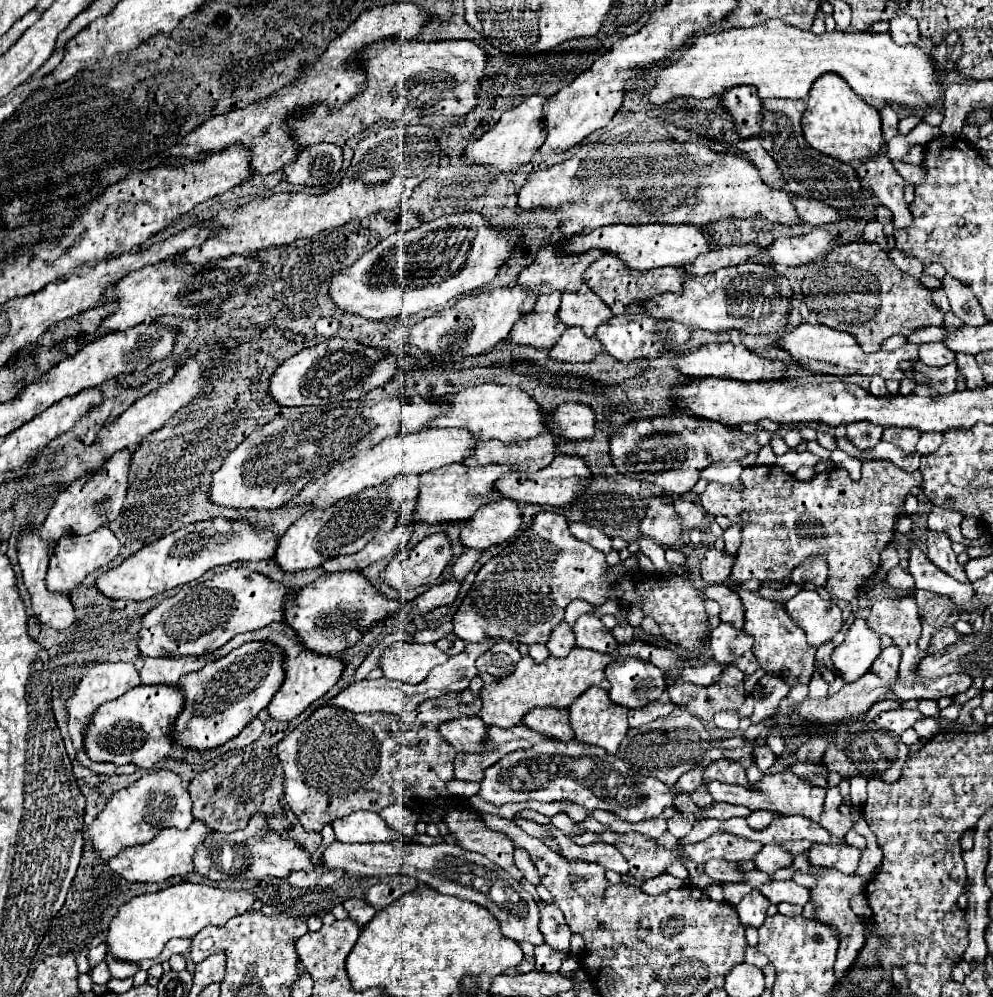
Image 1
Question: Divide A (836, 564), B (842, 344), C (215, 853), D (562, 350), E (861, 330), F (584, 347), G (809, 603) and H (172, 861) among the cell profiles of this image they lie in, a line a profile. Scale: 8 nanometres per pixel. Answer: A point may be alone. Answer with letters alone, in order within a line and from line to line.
A
B
C
D F
E
G
H

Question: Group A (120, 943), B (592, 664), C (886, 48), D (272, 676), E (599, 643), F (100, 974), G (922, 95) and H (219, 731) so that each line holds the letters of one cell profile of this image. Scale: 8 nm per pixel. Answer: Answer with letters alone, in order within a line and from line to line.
A
B
C G
D H
E
F

